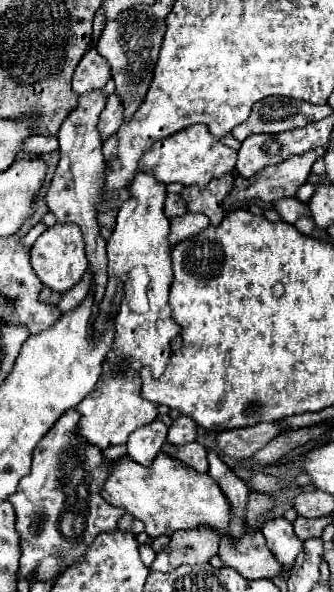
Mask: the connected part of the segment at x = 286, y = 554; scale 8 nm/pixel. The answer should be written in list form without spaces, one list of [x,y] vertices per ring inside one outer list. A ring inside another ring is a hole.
[[[284,517],[270,519],[260,529],[266,537],[268,549],[278,559],[282,569],[290,571],[296,563],[296,557],[304,551],[304,541],[300,541],[292,529],[292,523],[288,523]]]

